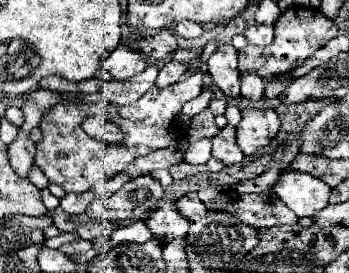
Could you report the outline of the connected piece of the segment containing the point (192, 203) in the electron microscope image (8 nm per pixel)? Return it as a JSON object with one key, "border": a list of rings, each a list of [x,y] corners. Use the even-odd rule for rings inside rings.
{"border":[[[189,193],[189,195],[181,197],[181,199],[177,201],[177,211],[179,211],[185,219],[191,219],[193,215],[205,215],[205,213],[209,213],[209,211],[205,209],[205,205],[199,201],[197,193]]]}

